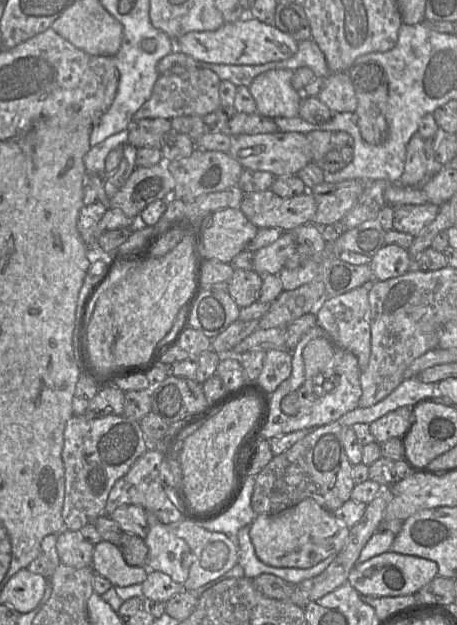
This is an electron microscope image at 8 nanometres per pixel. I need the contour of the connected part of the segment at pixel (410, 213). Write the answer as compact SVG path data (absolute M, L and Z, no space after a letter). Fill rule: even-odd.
M433 203L395 206L393 229L416 237L434 221L439 208L440 206Z

